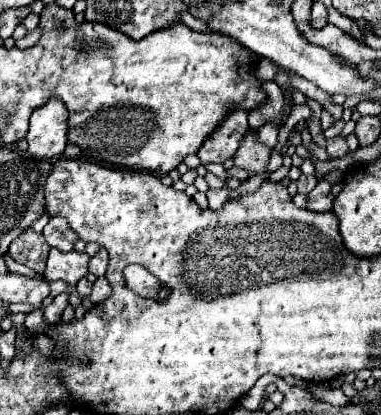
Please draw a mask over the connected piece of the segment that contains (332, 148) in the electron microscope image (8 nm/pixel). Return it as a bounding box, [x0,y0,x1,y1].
[325,136,347,160]

